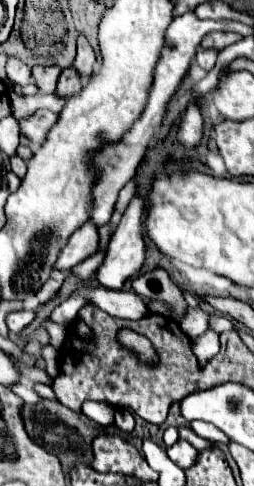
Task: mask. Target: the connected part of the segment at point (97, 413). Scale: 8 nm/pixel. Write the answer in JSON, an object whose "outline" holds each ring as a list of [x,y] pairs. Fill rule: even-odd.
{"outline":[[[84,402],[81,412],[87,416],[87,418],[102,426],[108,426],[114,423],[115,408],[104,402]]]}

